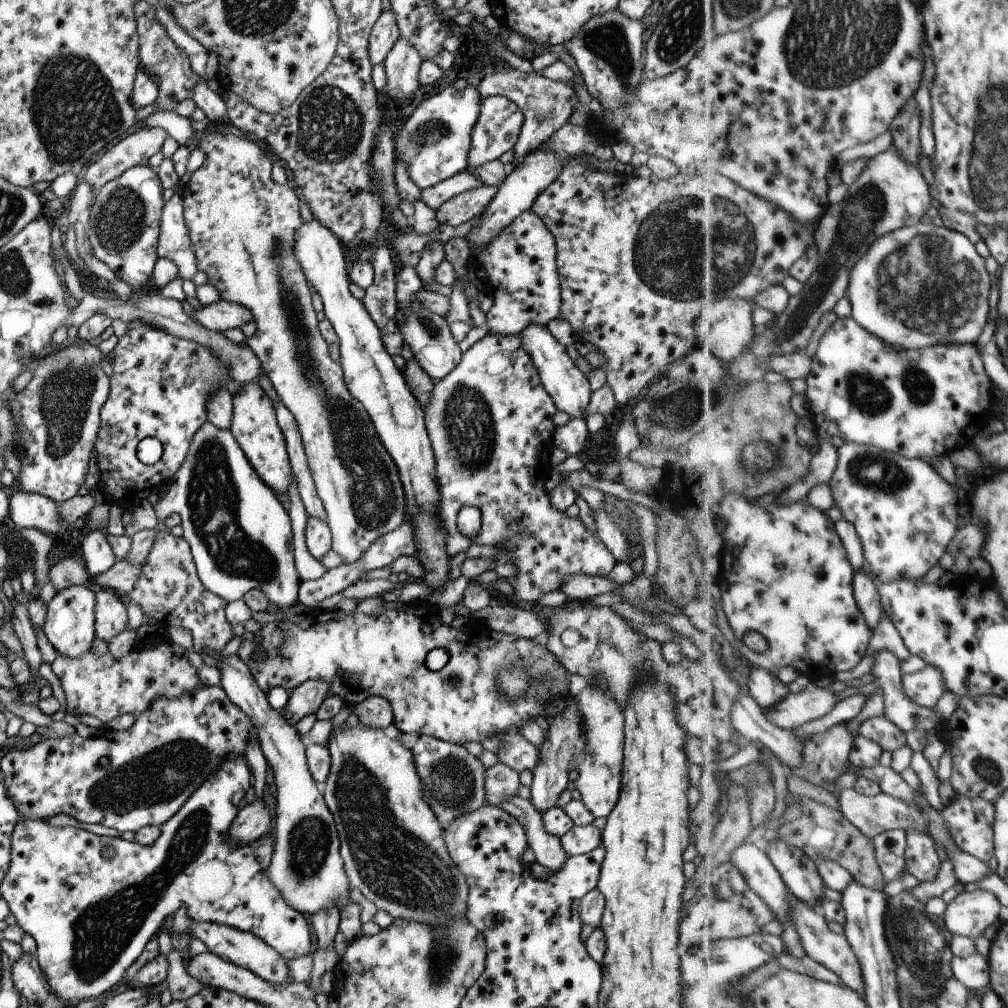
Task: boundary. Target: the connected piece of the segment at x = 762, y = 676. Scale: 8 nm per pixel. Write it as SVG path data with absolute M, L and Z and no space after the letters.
M754 666L749 674L748 688L751 696L762 708L773 708L779 700L791 694L788 684L784 684L777 677L777 672L767 668Z

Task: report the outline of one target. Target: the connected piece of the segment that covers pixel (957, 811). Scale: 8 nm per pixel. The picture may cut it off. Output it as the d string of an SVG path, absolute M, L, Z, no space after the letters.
M957 795L949 806L940 811L951 828L953 842L973 856L988 863L995 857L994 803L985 798L967 798Z

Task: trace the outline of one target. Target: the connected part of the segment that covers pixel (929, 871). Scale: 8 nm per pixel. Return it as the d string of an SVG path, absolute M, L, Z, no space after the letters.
M907 830L906 870L920 882L931 882L939 876L942 862L935 850L934 838L928 832Z

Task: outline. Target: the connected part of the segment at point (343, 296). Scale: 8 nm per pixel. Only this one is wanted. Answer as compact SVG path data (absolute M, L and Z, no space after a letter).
M317 219L308 222L302 221L301 226L295 228L295 234L293 234L293 254L295 254L295 260L299 262L299 268L303 272L305 282L321 298L323 308L320 316L329 321L335 336L339 339L340 357L338 363L343 377L343 384L345 384L347 392L359 404L363 405L363 410L369 416L369 420L371 420L371 424L374 426L381 444L385 447L393 464L395 464L405 497L404 510L411 516L411 524L413 524L413 542L415 542L415 554L413 554L413 557L423 567L423 577L420 578L420 581L427 588L435 590L435 588L439 588L439 586L443 586L443 584L449 582L450 559L447 556L447 552L445 552L445 538L447 536L445 536L445 532L439 526L439 520L437 520L439 490L435 480L435 460L424 425L424 412L421 410L421 406L417 404L417 400L413 398L413 394L409 392L400 369L395 367L390 354L385 352L379 329L375 326L369 314L367 314L362 301L355 299L349 293L348 276L345 269L347 257L336 236Z

